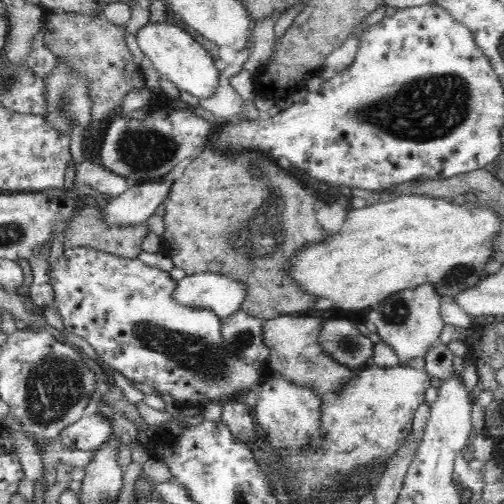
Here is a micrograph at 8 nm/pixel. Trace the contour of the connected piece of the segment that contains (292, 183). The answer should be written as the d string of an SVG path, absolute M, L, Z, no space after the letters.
M206 144L203 151L196 155L186 169L182 177L175 180L171 186L168 198L165 200L165 215L163 221L165 222L165 231L161 235L163 240L163 247L160 252L164 255L171 257L174 266L183 268L188 276L200 272L215 272L235 278L236 280L243 280L247 282L247 297L242 303L241 309L245 310L248 314L262 320L271 320L279 318L280 315L292 315L292 312L304 312L304 310L312 310L316 308L316 301L319 298L310 291L304 290L303 286L299 286L299 281L290 275L290 268L294 265L296 256L299 256L304 249L310 245L322 245L326 240L322 225L318 222L317 212L315 207L315 197L310 195L306 189L291 173L288 173L285 164L275 162L270 156L264 153L256 152L242 152L238 153L216 153L216 149L212 148L212 144Z

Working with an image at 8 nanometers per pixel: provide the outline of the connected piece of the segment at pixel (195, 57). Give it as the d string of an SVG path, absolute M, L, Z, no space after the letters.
M146 23L136 36L141 51L152 61L158 73L176 84L178 90L190 92L201 100L214 96L219 88L221 71L216 69L212 55L208 53L183 27L172 23Z

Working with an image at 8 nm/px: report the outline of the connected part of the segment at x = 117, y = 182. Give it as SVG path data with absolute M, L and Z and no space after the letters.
M84 159L76 165L75 180L100 192L115 197L128 190L126 178L98 165L91 159Z

